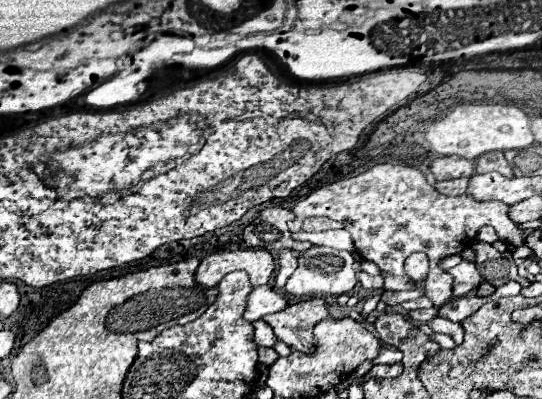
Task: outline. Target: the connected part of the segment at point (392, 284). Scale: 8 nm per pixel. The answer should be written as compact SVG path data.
M380 163L372 169L344 179L340 191L348 191L360 207L360 219L352 223L352 241L362 259L368 259L386 273L384 289L406 291L414 289L416 283L406 277L402 265L406 257L414 251L422 251L430 259L430 273L426 279L428 299L440 307L452 297L452 277L448 271L440 269L440 261L448 255L462 253L466 245L472 245L478 229L482 225L492 225L500 239L510 247L522 245L524 231L508 217L508 205L502 201L476 201L472 195L464 193L458 197L438 193L424 177L422 171L410 165Z

